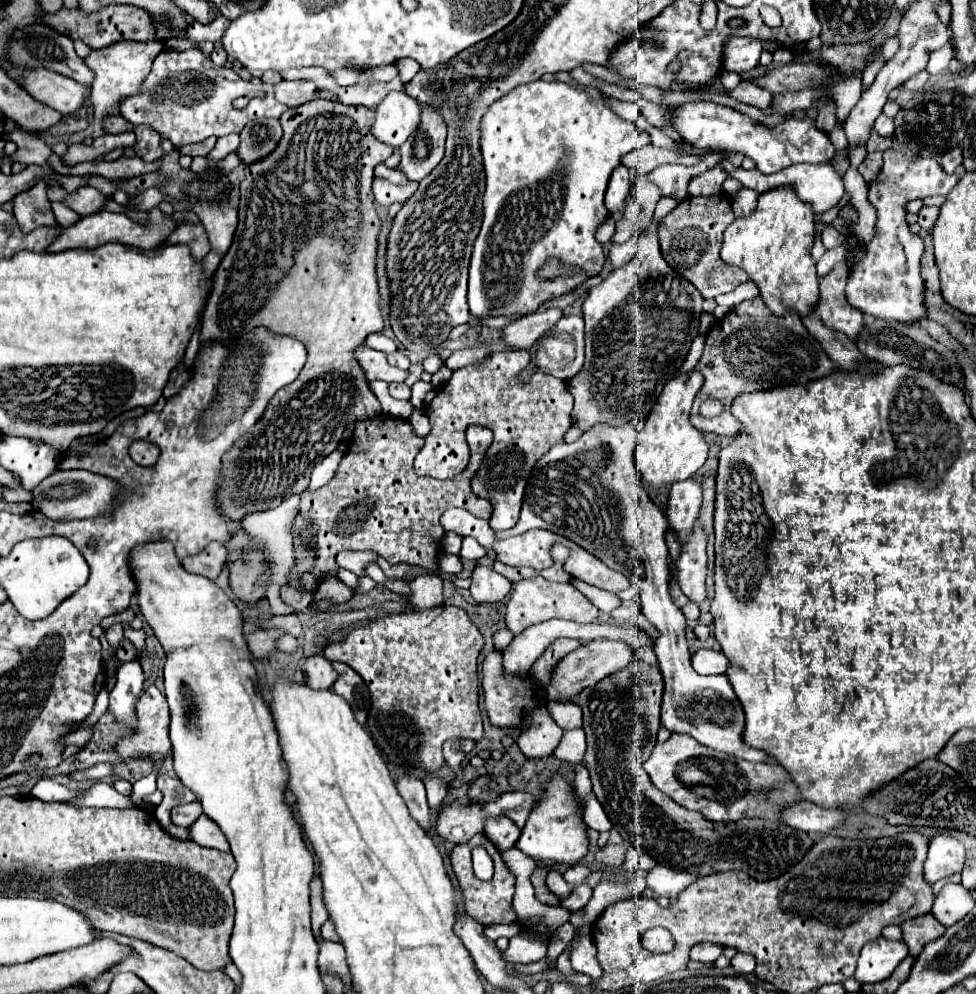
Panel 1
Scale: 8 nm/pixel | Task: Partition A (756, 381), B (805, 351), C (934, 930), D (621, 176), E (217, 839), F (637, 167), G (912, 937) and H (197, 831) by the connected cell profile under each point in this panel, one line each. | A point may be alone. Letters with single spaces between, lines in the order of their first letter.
A B
C G
D
E H
F

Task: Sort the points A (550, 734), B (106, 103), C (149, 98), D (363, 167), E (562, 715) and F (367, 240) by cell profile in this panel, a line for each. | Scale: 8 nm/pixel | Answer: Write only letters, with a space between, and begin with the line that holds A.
A
B
C
D F
E

